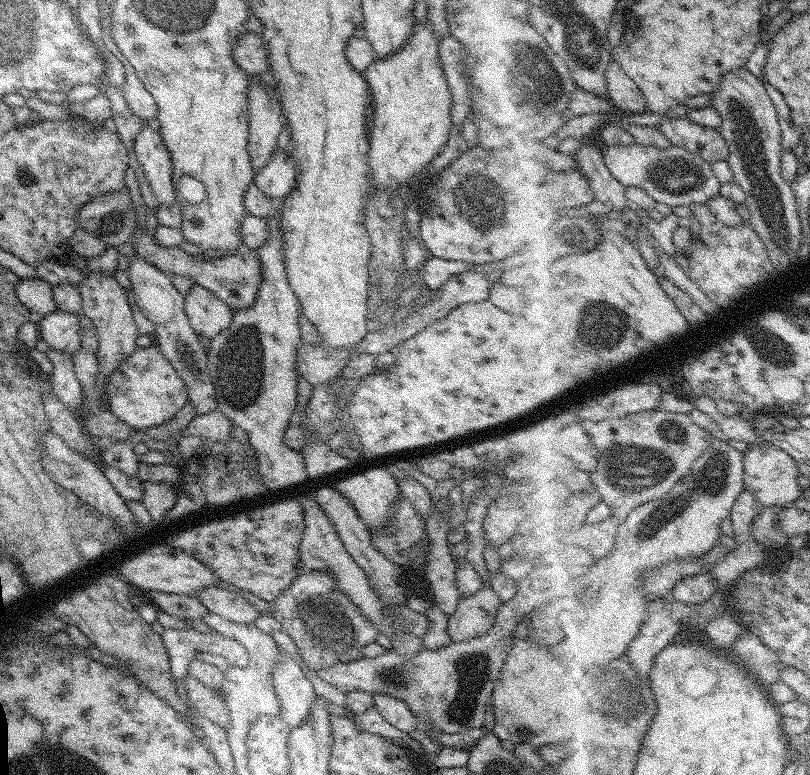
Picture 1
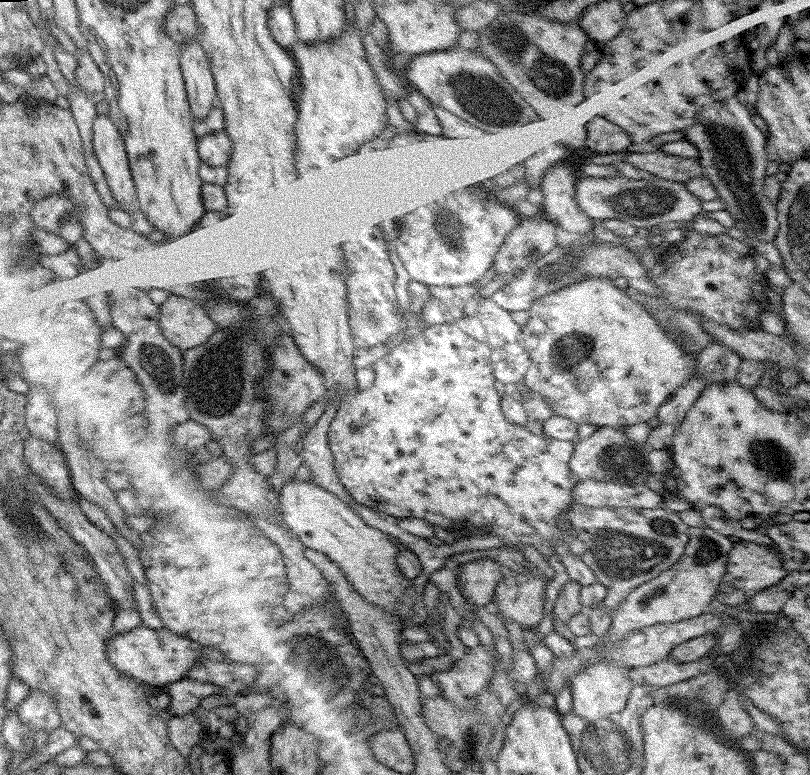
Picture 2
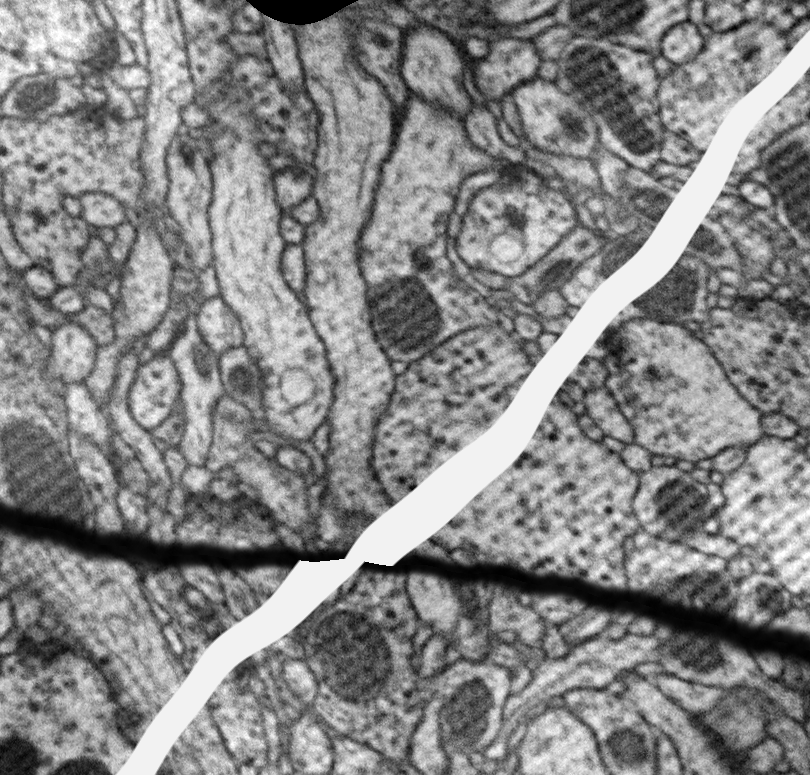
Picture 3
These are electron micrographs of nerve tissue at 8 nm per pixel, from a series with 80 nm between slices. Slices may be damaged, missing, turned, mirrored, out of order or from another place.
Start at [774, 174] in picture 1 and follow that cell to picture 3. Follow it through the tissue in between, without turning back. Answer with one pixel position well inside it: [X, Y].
[796, 168]

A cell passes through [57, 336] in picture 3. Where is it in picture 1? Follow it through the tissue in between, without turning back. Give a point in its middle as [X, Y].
[64, 332]

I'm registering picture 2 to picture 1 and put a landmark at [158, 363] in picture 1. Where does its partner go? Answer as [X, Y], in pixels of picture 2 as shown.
[123, 369]

